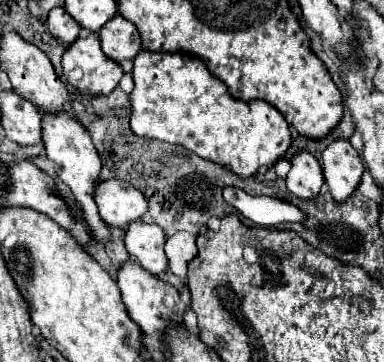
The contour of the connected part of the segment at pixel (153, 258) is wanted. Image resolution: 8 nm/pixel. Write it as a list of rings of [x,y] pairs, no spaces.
[[[144,220],[130,222],[124,230],[124,246],[128,254],[142,264],[144,270],[158,276],[168,268],[168,258],[164,254],[166,236],[160,226]]]

